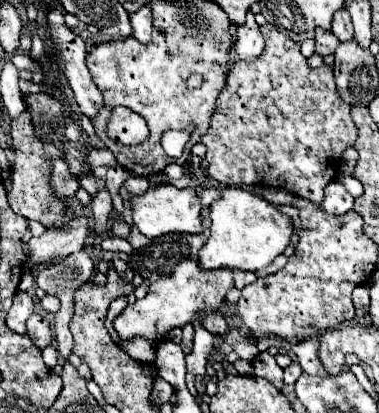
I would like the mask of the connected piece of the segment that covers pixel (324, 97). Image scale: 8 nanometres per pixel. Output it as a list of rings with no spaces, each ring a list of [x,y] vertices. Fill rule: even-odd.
[[[264,24],[262,28],[262,36],[266,40],[266,46],[264,46],[264,52],[254,60],[254,62],[234,62],[228,76],[226,76],[226,84],[218,96],[218,102],[216,102],[216,110],[212,114],[212,120],[210,120],[210,128],[208,128],[208,134],[202,136],[202,144],[208,148],[206,152],[206,160],[208,160],[208,174],[218,180],[220,184],[224,186],[234,186],[234,184],[252,184],[252,186],[260,186],[260,188],[284,188],[296,196],[302,196],[306,200],[312,200],[312,202],[322,202],[322,196],[324,196],[324,188],[326,184],[330,184],[334,178],[336,178],[336,172],[338,172],[338,166],[340,166],[340,160],[342,160],[342,154],[346,148],[350,148],[354,142],[356,142],[356,126],[350,118],[350,106],[346,102],[340,100],[338,92],[336,92],[336,84],[334,84],[334,74],[332,74],[332,68],[330,66],[322,66],[318,70],[312,70],[308,64],[306,64],[306,58],[300,54],[300,44],[292,42],[286,34],[282,34],[280,30],[276,30],[272,24]]]

